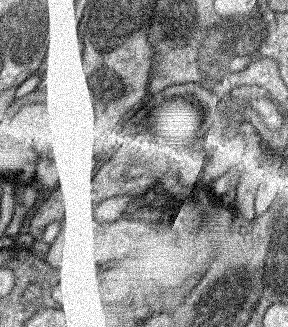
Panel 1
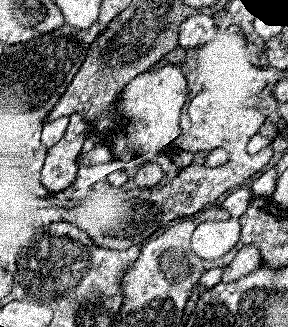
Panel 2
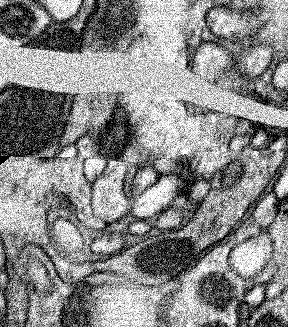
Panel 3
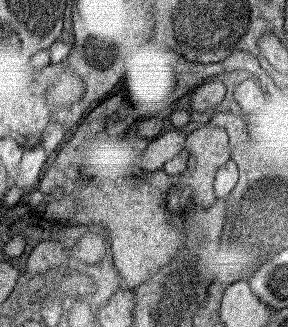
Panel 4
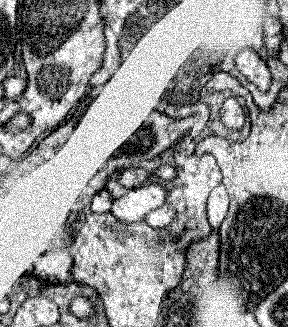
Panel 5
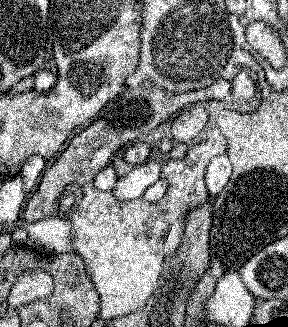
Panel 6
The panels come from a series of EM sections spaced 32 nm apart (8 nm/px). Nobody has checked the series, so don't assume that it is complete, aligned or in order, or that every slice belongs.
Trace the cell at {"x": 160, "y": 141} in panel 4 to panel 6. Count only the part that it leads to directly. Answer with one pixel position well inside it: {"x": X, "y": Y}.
{"x": 130, "y": 187}

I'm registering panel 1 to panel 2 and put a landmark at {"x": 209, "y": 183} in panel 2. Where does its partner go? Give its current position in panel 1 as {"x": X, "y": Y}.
{"x": 111, "y": 181}

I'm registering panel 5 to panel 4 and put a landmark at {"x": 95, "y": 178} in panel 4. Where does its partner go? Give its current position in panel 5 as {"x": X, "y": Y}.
{"x": 80, "y": 233}

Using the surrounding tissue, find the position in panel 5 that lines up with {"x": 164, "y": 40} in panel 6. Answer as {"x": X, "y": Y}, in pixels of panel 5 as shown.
{"x": 129, "y": 39}

